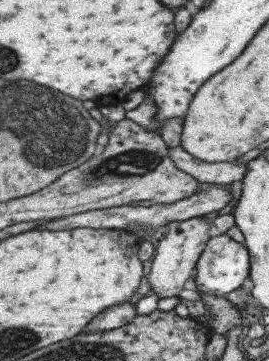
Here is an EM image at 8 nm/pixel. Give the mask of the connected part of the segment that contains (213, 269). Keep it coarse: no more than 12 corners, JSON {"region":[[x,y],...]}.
{"region":[[210,237],[196,264],[195,289],[223,296],[250,273],[244,243]]}

